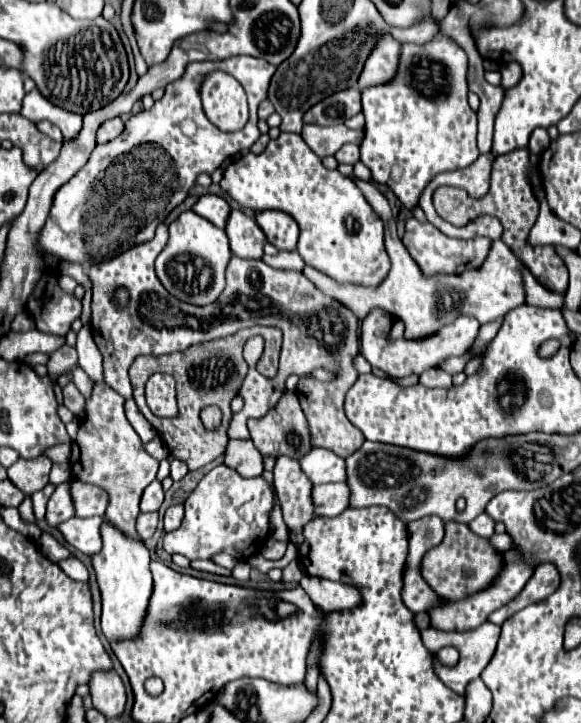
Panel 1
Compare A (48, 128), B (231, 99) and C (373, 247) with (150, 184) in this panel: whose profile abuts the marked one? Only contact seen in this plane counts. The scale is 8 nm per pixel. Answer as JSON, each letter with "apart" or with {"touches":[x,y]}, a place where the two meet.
{"A":"apart","B":{"touches":[243,91]},"C":{"touches":[240,153]}}

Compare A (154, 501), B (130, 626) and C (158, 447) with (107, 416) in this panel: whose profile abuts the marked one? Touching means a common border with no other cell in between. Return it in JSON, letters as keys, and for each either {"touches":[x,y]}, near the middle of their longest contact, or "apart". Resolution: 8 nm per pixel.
{"A":{"touches":[142,493]},"B":{"touches":[120,529]},"C":{"touches":[150,454]}}

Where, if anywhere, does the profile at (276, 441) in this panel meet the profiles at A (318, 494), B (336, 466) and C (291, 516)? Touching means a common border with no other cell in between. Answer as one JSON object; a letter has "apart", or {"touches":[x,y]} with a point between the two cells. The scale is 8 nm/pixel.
{"A":"apart","B":{"touches":[304,454]},"C":{"touches":[288,456]}}

